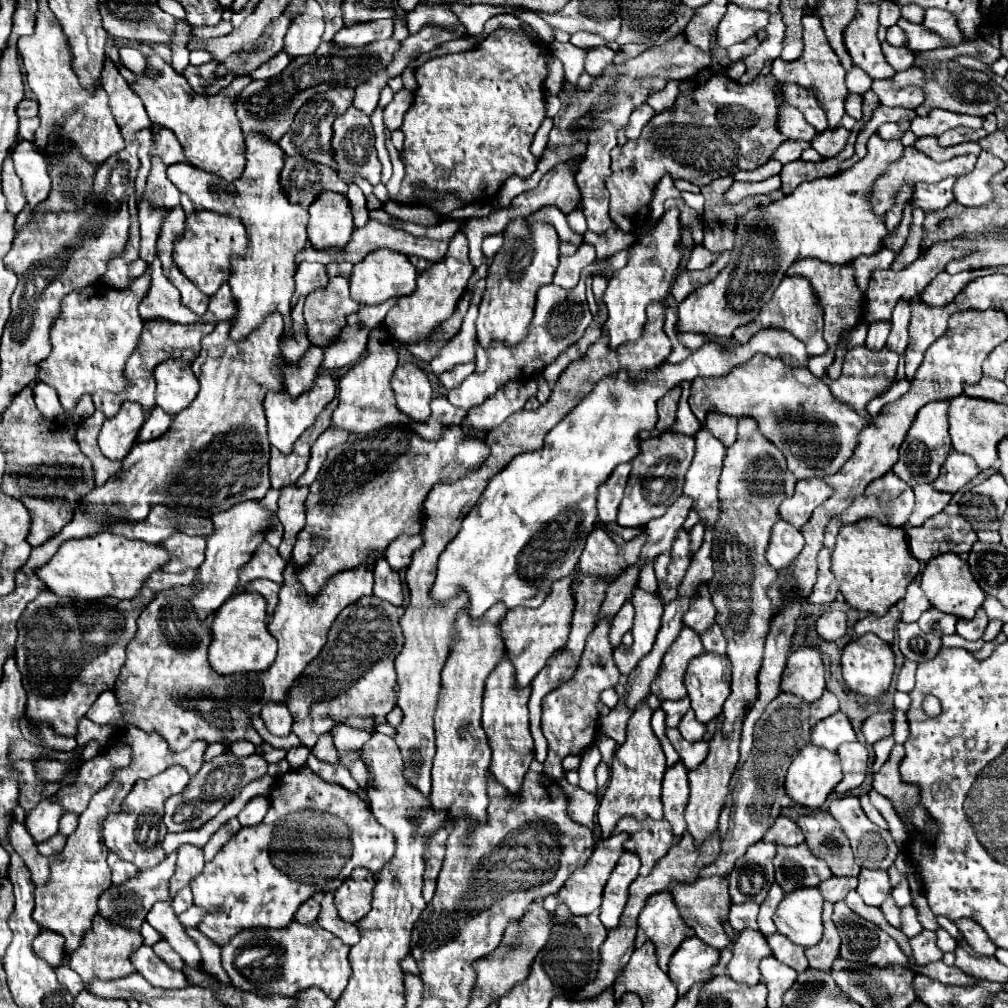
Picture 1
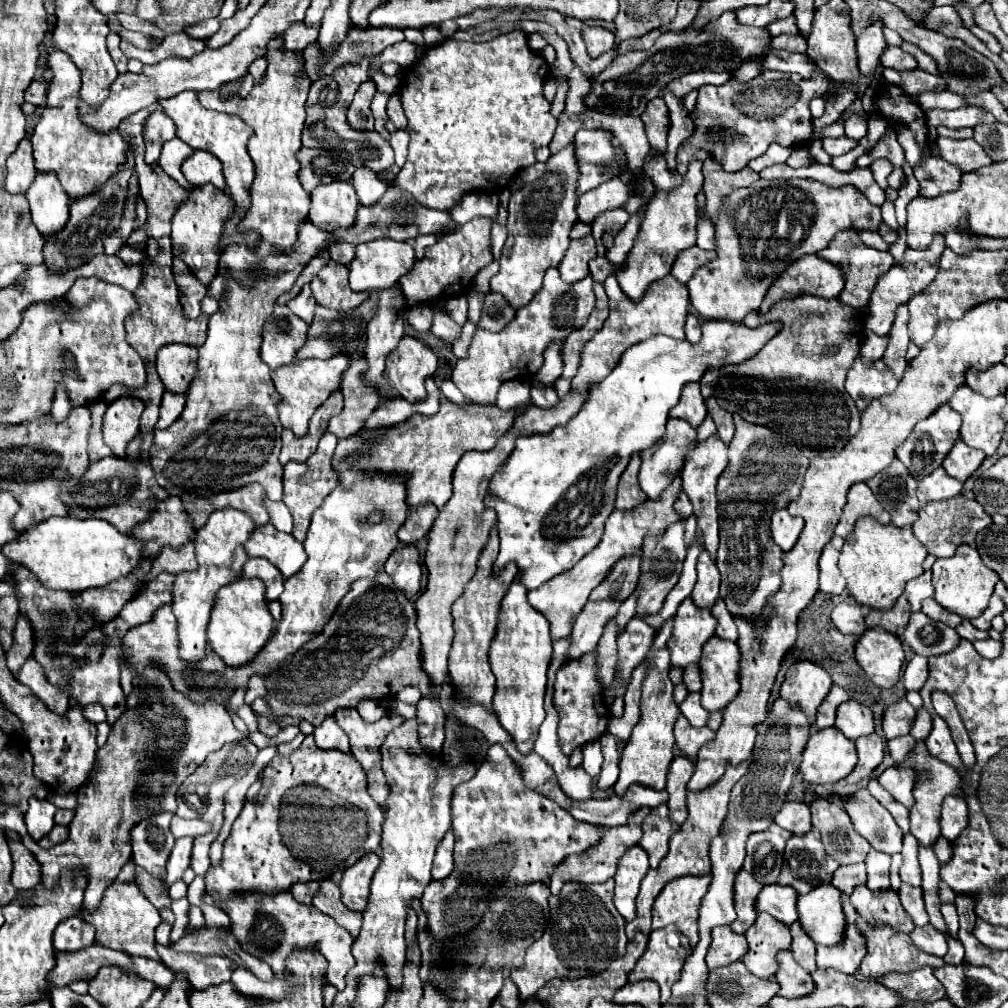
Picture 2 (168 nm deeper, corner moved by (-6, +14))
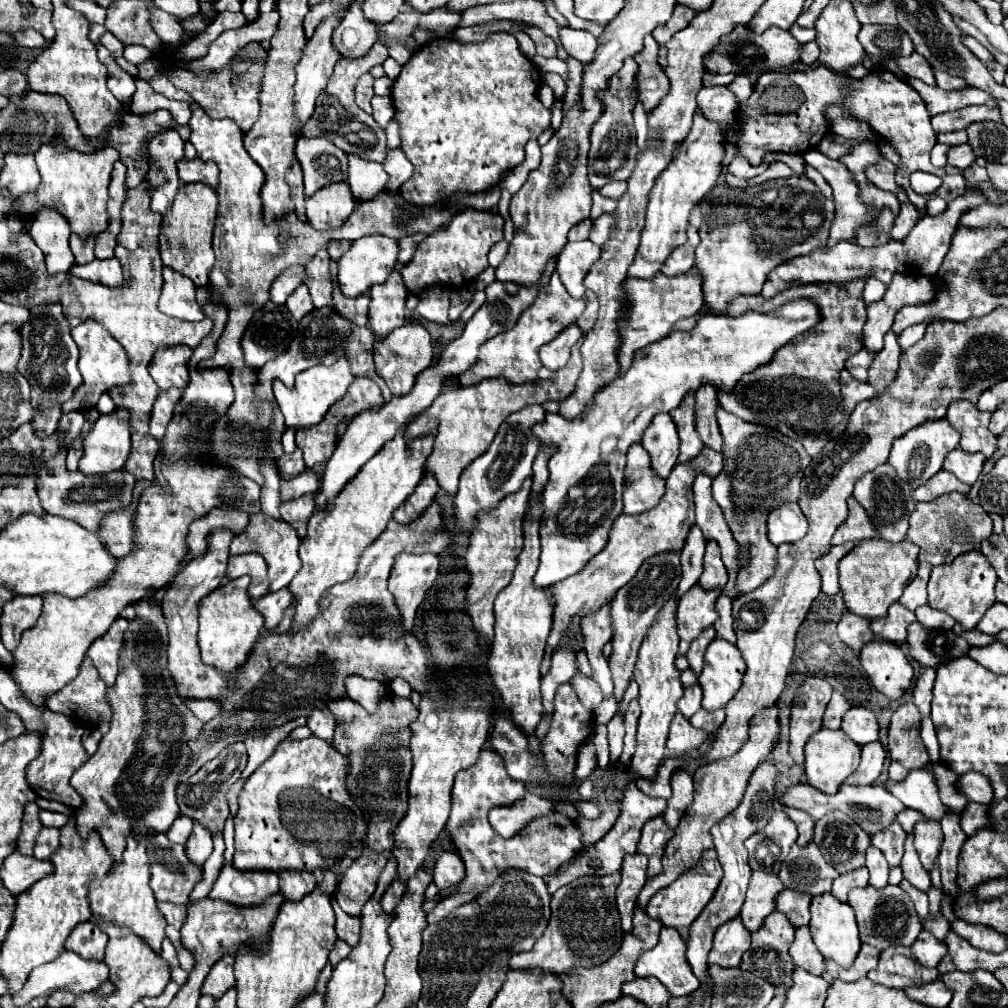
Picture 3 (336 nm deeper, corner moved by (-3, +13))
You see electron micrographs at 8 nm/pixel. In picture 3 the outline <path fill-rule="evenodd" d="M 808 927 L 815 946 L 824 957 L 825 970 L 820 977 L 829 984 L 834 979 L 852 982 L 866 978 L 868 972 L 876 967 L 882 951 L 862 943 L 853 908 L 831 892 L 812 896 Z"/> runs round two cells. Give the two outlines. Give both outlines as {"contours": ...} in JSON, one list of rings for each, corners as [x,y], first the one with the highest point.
{"contours":[[[[831,892],[814,895],[810,904],[810,923],[808,923],[811,937],[824,960],[832,960],[838,966],[852,966],[857,958],[862,941],[856,923],[853,908],[848,902],[842,902]]],[[[862,943],[852,966],[838,966],[838,964],[832,960],[824,960],[825,970],[822,971],[820,977],[829,982],[829,984],[834,979],[852,982],[866,978],[868,972],[876,967],[880,953],[882,953],[882,951],[875,949],[873,946],[869,946],[867,943]]]]}

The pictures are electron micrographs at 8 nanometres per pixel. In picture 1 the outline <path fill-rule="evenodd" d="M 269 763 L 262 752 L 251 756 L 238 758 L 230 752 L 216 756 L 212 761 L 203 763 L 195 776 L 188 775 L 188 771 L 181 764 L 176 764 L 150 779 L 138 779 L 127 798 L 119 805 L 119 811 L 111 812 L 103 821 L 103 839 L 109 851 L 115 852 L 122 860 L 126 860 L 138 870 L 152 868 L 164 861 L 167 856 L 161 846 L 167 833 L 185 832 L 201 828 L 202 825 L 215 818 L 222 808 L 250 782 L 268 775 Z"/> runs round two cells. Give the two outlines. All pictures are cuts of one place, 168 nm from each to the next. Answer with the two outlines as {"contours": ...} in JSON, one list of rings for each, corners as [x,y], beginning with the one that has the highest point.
{"contours":[[[[224,751],[223,754],[216,756],[212,761],[203,763],[200,771],[190,778],[186,788],[166,800],[163,820],[168,833],[201,828],[211,818],[215,818],[243,787],[268,775],[268,766],[268,761],[260,751],[241,758]]],[[[176,764],[150,779],[138,779],[127,798],[119,805],[119,811],[111,812],[103,821],[103,839],[109,851],[115,852],[138,870],[152,868],[164,861],[167,856],[161,846],[168,833],[164,824],[165,802],[182,792],[191,776],[181,764]]]]}

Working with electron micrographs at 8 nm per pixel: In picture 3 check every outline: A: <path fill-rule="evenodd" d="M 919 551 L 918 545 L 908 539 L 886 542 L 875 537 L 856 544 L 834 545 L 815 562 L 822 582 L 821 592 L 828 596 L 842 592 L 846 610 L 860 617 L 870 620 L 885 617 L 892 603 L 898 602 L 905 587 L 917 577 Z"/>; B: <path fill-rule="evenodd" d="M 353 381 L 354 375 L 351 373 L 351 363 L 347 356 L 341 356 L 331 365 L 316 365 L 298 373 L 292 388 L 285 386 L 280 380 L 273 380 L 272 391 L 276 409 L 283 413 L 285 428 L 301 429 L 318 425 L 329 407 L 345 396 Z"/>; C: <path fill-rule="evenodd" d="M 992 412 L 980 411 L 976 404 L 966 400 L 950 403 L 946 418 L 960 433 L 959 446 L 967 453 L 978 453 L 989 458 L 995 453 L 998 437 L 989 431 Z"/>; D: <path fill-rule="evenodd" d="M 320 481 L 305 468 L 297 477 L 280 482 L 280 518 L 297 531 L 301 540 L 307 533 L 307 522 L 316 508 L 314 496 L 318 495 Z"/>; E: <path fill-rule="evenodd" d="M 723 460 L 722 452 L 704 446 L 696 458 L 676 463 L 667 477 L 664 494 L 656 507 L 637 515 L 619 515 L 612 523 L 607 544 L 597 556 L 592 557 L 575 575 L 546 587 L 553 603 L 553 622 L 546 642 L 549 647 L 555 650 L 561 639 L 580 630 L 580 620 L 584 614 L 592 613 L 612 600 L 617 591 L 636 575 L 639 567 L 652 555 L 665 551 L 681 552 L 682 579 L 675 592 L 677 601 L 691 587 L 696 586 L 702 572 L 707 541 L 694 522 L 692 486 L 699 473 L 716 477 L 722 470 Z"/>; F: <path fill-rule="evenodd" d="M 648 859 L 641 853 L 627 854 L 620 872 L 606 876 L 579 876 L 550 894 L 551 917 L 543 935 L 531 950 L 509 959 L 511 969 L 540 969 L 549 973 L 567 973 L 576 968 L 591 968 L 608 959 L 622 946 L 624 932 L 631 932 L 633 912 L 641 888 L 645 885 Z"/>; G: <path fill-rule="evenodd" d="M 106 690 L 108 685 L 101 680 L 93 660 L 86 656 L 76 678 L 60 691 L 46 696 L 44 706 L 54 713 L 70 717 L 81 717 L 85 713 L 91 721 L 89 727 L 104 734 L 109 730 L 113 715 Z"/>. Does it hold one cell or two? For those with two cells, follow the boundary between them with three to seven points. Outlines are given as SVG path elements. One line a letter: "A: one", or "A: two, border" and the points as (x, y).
A: two, border (854, 544), (837, 563), (840, 591)
B: one
C: one
D: two, border (316, 491), (306, 492), (300, 496), (282, 501)
E: two, border (694, 522), (688, 528), (682, 548), (679, 550)
F: two, border (620, 872), (620, 880), (615, 890), (615, 906), (623, 932)
G: one

